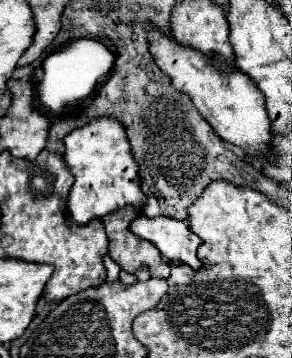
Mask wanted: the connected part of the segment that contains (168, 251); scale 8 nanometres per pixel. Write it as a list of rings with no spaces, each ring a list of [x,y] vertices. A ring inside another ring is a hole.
[[[139,215],[131,223],[131,231],[141,239],[151,241],[167,261],[177,259],[193,269],[201,267],[201,261],[197,259],[197,247],[201,245],[201,239],[185,221]]]

